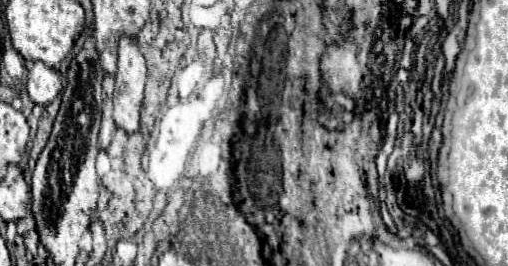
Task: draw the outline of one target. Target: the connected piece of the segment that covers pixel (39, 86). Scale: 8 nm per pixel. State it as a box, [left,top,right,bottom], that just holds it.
[27,60,63,106]

